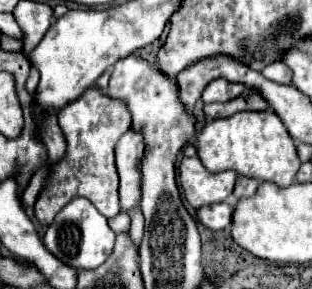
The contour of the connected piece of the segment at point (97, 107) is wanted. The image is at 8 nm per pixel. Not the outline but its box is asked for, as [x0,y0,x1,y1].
[35,87,131,225]

